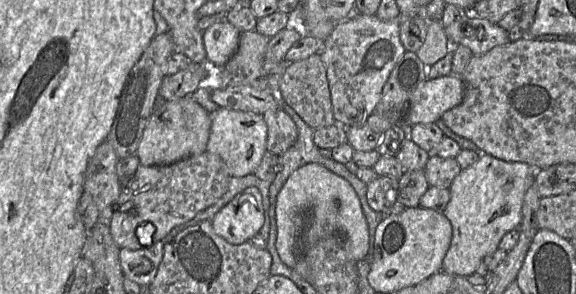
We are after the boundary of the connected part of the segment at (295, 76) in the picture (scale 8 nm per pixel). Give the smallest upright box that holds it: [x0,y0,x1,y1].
[280,53,336,129]

